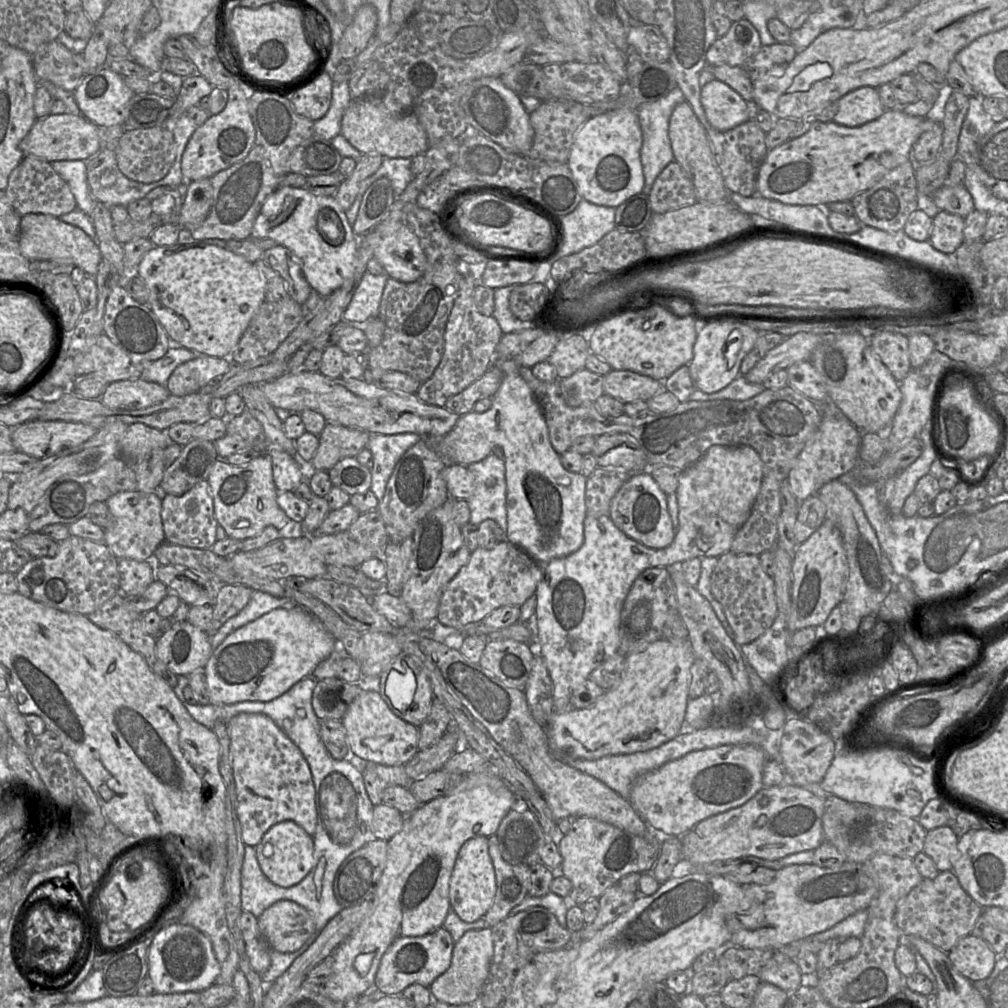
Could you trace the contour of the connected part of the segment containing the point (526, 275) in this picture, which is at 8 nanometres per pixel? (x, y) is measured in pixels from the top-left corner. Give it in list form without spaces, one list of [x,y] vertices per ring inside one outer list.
[[[488,260],[483,271],[478,271],[478,284],[492,289],[527,284],[534,278],[542,262]]]

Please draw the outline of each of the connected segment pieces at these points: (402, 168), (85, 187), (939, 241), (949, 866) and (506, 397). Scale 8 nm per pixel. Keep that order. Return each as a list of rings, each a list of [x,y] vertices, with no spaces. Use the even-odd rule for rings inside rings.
[[[384,157],[378,170],[360,182],[357,196],[363,196],[373,182],[381,177],[386,177],[392,184],[395,198],[398,197],[414,177],[410,167],[411,158]]]
[[[61,160],[50,162],[53,169],[68,183],[76,200],[77,208],[91,216],[95,199],[87,182],[86,161]]]
[[[940,210],[932,218],[928,241],[938,251],[951,254],[962,244],[964,218]]]
[[[941,826],[927,831],[923,852],[932,859],[939,872],[953,870],[958,841],[959,838],[949,826]]]
[[[494,360],[492,366],[498,367],[502,371],[502,382],[498,391],[492,397],[492,406],[489,410],[483,413],[477,413],[474,410],[460,416],[454,428],[443,438],[439,438],[439,451],[444,457],[446,463],[455,463],[468,466],[472,463],[479,462],[486,458],[493,452],[496,446],[502,447],[505,454],[505,477],[506,477],[506,510],[507,510],[507,540],[517,547],[527,552],[532,558],[537,560],[541,564],[546,564],[549,561],[566,557],[577,550],[583,545],[584,542],[584,520],[586,513],[586,482],[587,478],[582,473],[574,473],[566,470],[561,462],[561,455],[559,455],[553,448],[550,438],[548,427],[545,421],[545,417],[542,408],[536,399],[533,391],[521,377],[519,373],[519,365],[514,360]]]

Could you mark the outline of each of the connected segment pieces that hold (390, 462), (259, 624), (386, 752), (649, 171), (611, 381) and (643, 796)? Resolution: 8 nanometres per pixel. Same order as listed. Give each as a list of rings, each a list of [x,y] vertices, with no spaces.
[[[371,434],[367,448],[373,455],[371,469],[371,491],[380,502],[393,470],[405,452],[423,439],[419,434]]]
[[[302,607],[272,610],[235,630],[213,650],[203,669],[211,704],[228,705],[243,701],[274,700],[300,680],[310,677],[317,665],[327,659],[337,647],[339,644],[334,636]]]
[[[362,691],[350,704],[342,724],[350,757],[361,764],[404,766],[419,751],[419,728],[396,716],[375,691]]]
[[[677,86],[666,96],[642,104],[637,109],[642,131],[640,159],[645,180],[642,192],[646,195],[650,193],[660,172],[674,160],[668,136],[669,119],[676,105],[684,100],[683,92]]]
[[[612,369],[603,379],[604,394],[623,402],[648,401],[662,390],[663,381],[628,370]]]
[[[722,745],[712,749],[692,751],[667,762],[658,769],[639,776],[633,784],[629,801],[650,828],[661,836],[682,837],[699,822],[716,814],[745,804],[762,788],[763,766],[769,759],[757,745]]]

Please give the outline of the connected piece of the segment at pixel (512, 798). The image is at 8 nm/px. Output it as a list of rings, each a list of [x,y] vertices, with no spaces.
[[[488,765],[487,770],[465,775],[462,782],[447,795],[437,797],[431,800],[430,802],[421,804],[413,813],[405,816],[403,828],[401,829],[401,831],[394,835],[389,841],[387,841],[387,861],[381,878],[378,882],[378,885],[372,895],[372,908],[367,914],[367,916],[360,923],[360,925],[333,952],[333,973],[330,979],[322,986],[322,994],[333,1001],[344,1003],[352,1003],[354,1001],[357,1001],[357,999],[360,996],[371,991],[373,987],[375,987],[374,982],[376,978],[376,973],[378,971],[382,956],[397,939],[409,936],[423,936],[437,930],[439,927],[442,927],[444,920],[450,910],[450,878],[454,869],[458,853],[462,845],[466,841],[476,836],[485,836],[489,838],[492,835],[495,835],[504,816],[511,809],[515,808],[517,804],[517,796],[511,791],[507,784],[497,775],[495,770]]]

